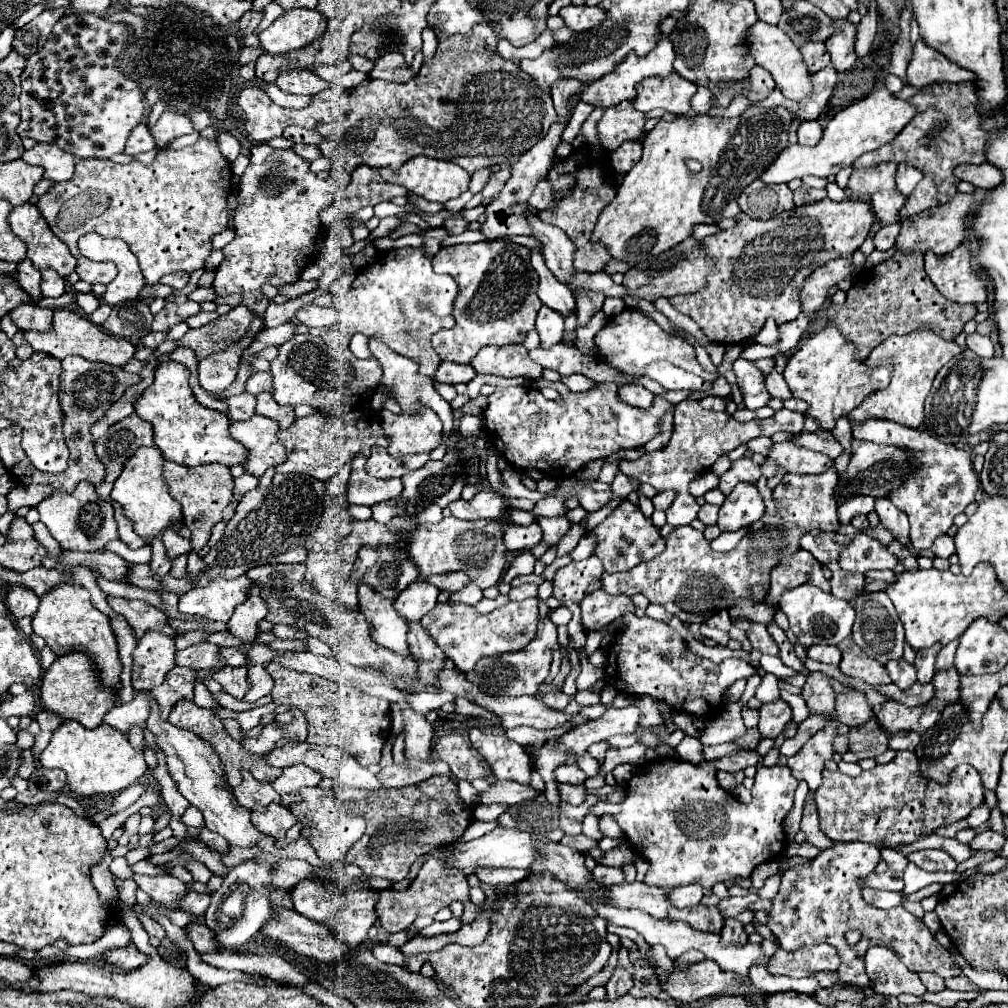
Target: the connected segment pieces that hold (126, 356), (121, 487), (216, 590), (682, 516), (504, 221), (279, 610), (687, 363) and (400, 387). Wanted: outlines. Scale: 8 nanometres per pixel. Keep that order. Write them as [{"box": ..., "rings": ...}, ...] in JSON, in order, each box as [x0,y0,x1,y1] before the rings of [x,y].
[{"box":[24,309,136,367],"rings":[[[72,309],[54,311],[54,327],[52,327],[52,331],[46,331],[46,333],[26,331],[24,337],[32,345],[34,351],[44,351],[44,353],[48,353],[48,355],[52,355],[52,357],[56,357],[60,361],[64,357],[68,357],[68,355],[82,355],[88,361],[102,361],[102,363],[124,367],[128,361],[134,359],[134,353],[136,353],[134,343],[104,333],[98,325],[84,319],[80,313],[76,313]]]},{"box":[112,447,180,541],"rings":[[[140,447],[126,463],[124,469],[120,473],[120,477],[114,483],[112,489],[112,499],[118,501],[126,513],[126,517],[132,519],[134,523],[134,531],[138,535],[142,535],[146,541],[150,541],[156,535],[162,535],[162,531],[178,521],[180,515],[180,503],[170,495],[168,491],[168,483],[162,475],[162,465],[164,465],[164,457],[162,451],[158,451],[158,447]]]},{"box":[178,575,252,623],"rings":[[[242,575],[236,579],[216,579],[208,587],[192,587],[192,591],[180,597],[178,609],[184,615],[204,615],[210,621],[228,623],[234,607],[246,599],[250,583],[252,581]]]},{"box":[618,399,804,527],"rings":[[[686,399],[686,401],[682,401],[682,403],[678,403],[674,407],[674,429],[672,429],[670,443],[660,451],[644,453],[636,461],[620,461],[618,469],[624,475],[628,475],[630,479],[638,481],[638,483],[650,483],[652,487],[658,489],[658,493],[668,491],[668,489],[676,491],[676,497],[674,497],[672,505],[666,511],[668,523],[674,525],[674,527],[690,525],[696,519],[698,511],[700,511],[700,505],[696,503],[696,499],[688,491],[688,485],[690,485],[690,481],[694,477],[698,477],[702,471],[710,469],[720,455],[736,449],[742,443],[748,443],[754,437],[760,437],[760,435],[770,437],[770,435],[774,435],[778,431],[800,433],[802,429],[804,429],[804,415],[788,411],[788,409],[780,409],[780,411],[774,413],[774,417],[764,419],[764,421],[738,423],[726,411],[716,413],[716,411],[704,409],[694,399]]]},{"box":[482,81,588,241],"rings":[[[586,81],[582,83],[580,91],[570,97],[568,117],[566,117],[566,119],[558,119],[556,123],[552,123],[548,135],[546,135],[542,141],[538,141],[530,151],[526,151],[526,153],[512,165],[512,175],[510,175],[510,179],[504,183],[502,191],[498,193],[498,197],[486,207],[486,209],[488,209],[488,219],[486,219],[486,223],[482,225],[482,233],[486,235],[486,239],[492,241],[492,239],[496,239],[496,237],[500,237],[500,235],[532,235],[532,227],[530,227],[530,223],[526,223],[526,211],[530,209],[528,199],[530,199],[530,195],[534,193],[536,185],[538,185],[542,179],[546,179],[546,175],[548,175],[548,171],[550,171],[550,167],[552,167],[552,163],[554,163],[554,157],[556,157],[556,147],[558,147],[560,141],[562,141],[562,133],[564,133],[564,129],[566,129],[566,125],[568,125],[568,121],[570,121],[570,115],[574,113],[574,107],[578,105],[578,101],[580,101],[580,97],[582,97],[584,87],[588,87]]]},{"box":[248,563,418,677],"rings":[[[296,563],[296,565],[262,565],[262,567],[254,567],[248,571],[248,577],[252,581],[262,583],[262,597],[268,601],[268,607],[270,607],[270,613],[266,615],[266,619],[270,623],[292,625],[292,627],[306,631],[310,637],[318,637],[320,641],[328,643],[332,653],[336,657],[340,657],[340,661],[344,661],[344,663],[362,665],[362,667],[370,665],[370,667],[378,667],[382,671],[398,671],[398,673],[404,673],[406,677],[414,677],[418,663],[412,659],[412,655],[402,657],[402,655],[378,645],[370,635],[370,627],[368,627],[368,621],[362,615],[362,611],[350,609],[348,605],[344,605],[340,601],[326,599],[310,583],[306,583],[304,573],[306,573],[306,565],[300,565],[300,563]]]},{"box":[594,309,718,379],"rings":[[[624,309],[620,315],[610,317],[608,323],[596,333],[594,341],[596,341],[598,357],[606,365],[618,369],[624,375],[642,375],[650,363],[664,359],[664,361],[670,361],[672,365],[682,367],[682,369],[686,369],[690,373],[696,373],[696,375],[700,375],[704,379],[716,379],[718,377],[716,373],[706,373],[698,365],[696,351],[694,351],[694,347],[690,343],[682,341],[680,337],[668,335],[656,321],[652,321],[650,317],[642,315],[636,309]]]},{"box":[370,337,454,437],"rings":[[[370,337],[370,353],[380,361],[382,369],[384,369],[384,377],[380,381],[380,387],[378,391],[372,395],[370,399],[370,407],[376,409],[376,411],[382,411],[382,405],[388,401],[388,399],[396,399],[402,407],[402,411],[414,411],[416,409],[416,403],[426,403],[430,409],[434,409],[434,413],[440,417],[442,425],[444,425],[444,437],[450,435],[454,431],[454,417],[452,417],[452,407],[450,403],[440,395],[436,393],[434,385],[432,385],[432,379],[426,377],[426,375],[420,375],[418,373],[418,363],[414,363],[412,359],[408,357],[402,357],[398,353],[394,353],[386,343],[382,343],[380,339],[376,337]]]}]

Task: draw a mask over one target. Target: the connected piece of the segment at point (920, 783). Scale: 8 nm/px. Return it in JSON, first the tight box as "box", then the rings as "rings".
{"box":[816,751,984,847],"rings":[[[898,751],[890,763],[876,765],[870,771],[862,771],[858,777],[848,777],[840,771],[824,769],[822,785],[816,791],[816,805],[818,805],[818,815],[822,819],[822,831],[826,831],[826,835],[832,841],[864,841],[878,847],[882,843],[894,843],[894,845],[912,843],[918,837],[928,835],[938,827],[966,819],[968,813],[980,803],[984,803],[984,787],[974,767],[956,767],[950,773],[948,783],[942,785],[920,775],[918,759],[912,751]]]}

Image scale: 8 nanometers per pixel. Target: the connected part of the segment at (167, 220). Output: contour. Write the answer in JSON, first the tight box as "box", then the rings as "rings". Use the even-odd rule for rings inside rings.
{"box":[36,137,230,285],"rings":[[[200,137],[194,145],[178,151],[160,149],[150,165],[136,159],[128,165],[118,165],[110,159],[78,159],[74,177],[66,183],[54,183],[42,197],[38,197],[36,205],[54,235],[70,247],[78,261],[76,273],[82,281],[90,285],[108,285],[116,277],[114,263],[90,261],[78,251],[80,235],[98,233],[126,241],[130,251],[138,257],[146,283],[156,285],[168,273],[192,273],[204,267],[204,261],[212,251],[212,237],[228,229],[230,213],[226,209],[226,199],[230,191],[230,163],[222,157],[214,139]],[[82,191],[98,191],[98,195],[106,195],[106,211],[94,215],[94,219],[82,223],[82,227],[62,227],[62,207],[66,207],[70,199],[78,199]]]}

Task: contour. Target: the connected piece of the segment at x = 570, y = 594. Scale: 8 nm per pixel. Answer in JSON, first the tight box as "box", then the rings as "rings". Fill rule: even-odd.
{"box":[552,555,604,603],"rings":[[[594,555],[588,557],[588,559],[584,559],[584,561],[574,561],[574,563],[570,563],[570,565],[566,565],[566,567],[562,567],[562,569],[556,571],[554,593],[552,595],[558,597],[562,603],[564,601],[576,601],[576,603],[580,603],[584,599],[584,595],[588,595],[590,591],[602,587],[602,581],[600,581],[602,573],[604,573],[604,567],[600,565],[600,559],[594,557]]]}

